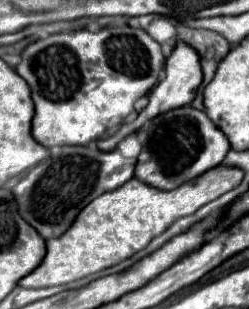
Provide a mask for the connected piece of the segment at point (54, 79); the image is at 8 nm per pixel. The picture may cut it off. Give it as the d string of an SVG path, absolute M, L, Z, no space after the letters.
M130 26L102 28L98 32L76 30L28 44L16 72L32 90L36 106L32 120L34 140L46 148L98 140L106 130L118 126L134 110L134 102L158 84L162 64L160 44L144 30Z

